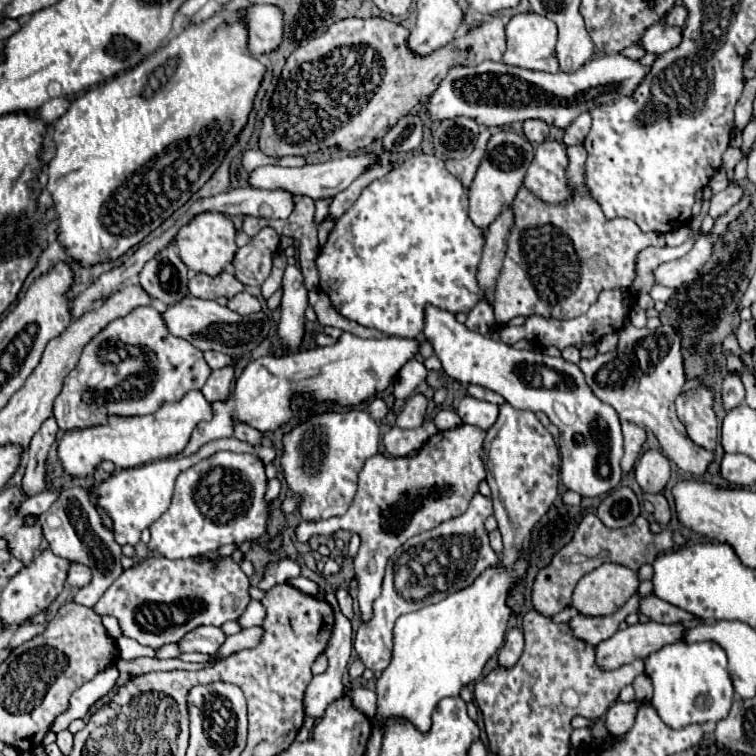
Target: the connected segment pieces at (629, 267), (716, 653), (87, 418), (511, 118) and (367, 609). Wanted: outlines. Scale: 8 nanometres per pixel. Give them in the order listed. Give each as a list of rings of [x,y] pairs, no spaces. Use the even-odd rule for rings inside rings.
[[[567,147],[567,185],[571,189],[571,197],[557,205],[547,205],[539,201],[529,189],[521,187],[515,201],[515,225],[511,229],[511,237],[507,243],[507,255],[503,261],[503,269],[499,273],[499,281],[495,285],[495,319],[505,323],[517,315],[531,317],[553,317],[553,319],[573,319],[579,317],[597,301],[597,295],[603,289],[629,289],[635,279],[635,257],[648,246],[666,246],[665,235],[658,232],[643,233],[631,219],[613,219],[607,221],[601,213],[597,201],[589,199],[591,193],[585,183],[585,161],[587,153],[579,147]]]
[[[681,641],[667,645],[645,659],[645,673],[651,677],[655,689],[651,705],[657,709],[659,717],[673,729],[705,721],[717,723],[731,711],[735,689],[727,669],[727,655],[715,641]]]
[[[139,307],[129,315],[111,321],[101,333],[97,333],[83,349],[77,367],[65,377],[63,391],[55,399],[53,417],[61,431],[87,429],[91,425],[103,425],[107,417],[137,417],[155,413],[163,403],[181,401],[191,389],[201,389],[209,377],[209,365],[203,351],[193,347],[189,341],[169,333],[161,311],[155,307]]]
[[[603,55],[587,61],[575,73],[539,73],[529,69],[511,67],[505,63],[483,61],[475,67],[451,67],[447,77],[429,95],[425,111],[431,121],[445,121],[455,117],[471,117],[489,129],[511,125],[527,119],[541,119],[549,125],[565,129],[577,115],[591,111],[597,105],[629,97],[649,73],[637,59],[623,55]]]
[[[457,425],[455,429],[433,435],[415,455],[385,457],[377,453],[365,461],[359,473],[355,501],[345,515],[313,523],[301,521],[297,527],[299,541],[309,541],[311,535],[333,535],[339,529],[349,529],[361,535],[361,547],[355,555],[361,621],[371,619],[371,605],[381,593],[385,565],[395,549],[399,549],[399,545],[403,545],[407,539],[463,515],[471,503],[471,497],[479,493],[479,483],[487,477],[481,461],[483,437],[485,431],[479,427]]]

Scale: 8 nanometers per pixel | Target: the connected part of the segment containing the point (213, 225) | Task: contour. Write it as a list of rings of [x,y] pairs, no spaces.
[[[201,213],[197,215],[189,225],[181,227],[181,231],[177,233],[177,247],[179,247],[179,255],[183,259],[183,263],[195,271],[195,273],[207,273],[211,277],[223,273],[225,265],[233,263],[235,253],[237,253],[237,229],[233,225],[233,221],[221,213]]]

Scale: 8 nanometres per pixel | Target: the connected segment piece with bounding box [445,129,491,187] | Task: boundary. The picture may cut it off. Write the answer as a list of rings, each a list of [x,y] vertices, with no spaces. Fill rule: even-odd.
[[[483,129],[481,135],[479,135],[479,141],[477,141],[477,145],[475,145],[475,151],[473,151],[467,159],[447,161],[447,163],[445,163],[447,169],[449,169],[449,173],[453,173],[457,179],[461,179],[461,183],[463,183],[465,187],[469,187],[469,183],[471,183],[473,177],[475,177],[477,165],[481,163],[483,155],[485,155],[485,145],[487,145],[487,139],[489,139],[489,137],[491,137],[491,133],[489,133],[487,129]]]

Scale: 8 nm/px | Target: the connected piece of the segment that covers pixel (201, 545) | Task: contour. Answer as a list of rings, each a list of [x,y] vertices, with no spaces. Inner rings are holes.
[[[219,451],[177,477],[171,507],[149,527],[151,541],[147,545],[151,551],[159,551],[167,559],[187,559],[209,551],[217,551],[219,547],[229,543],[239,545],[245,539],[259,539],[263,533],[267,533],[271,521],[273,503],[265,499],[265,491],[267,491],[265,465],[257,455]]]

